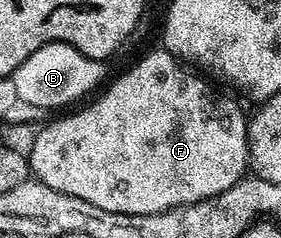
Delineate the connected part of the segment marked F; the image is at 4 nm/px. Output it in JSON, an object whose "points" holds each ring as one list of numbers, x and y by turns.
{"points":[[157,48,146,54,131,70,126,70,91,106,78,110,75,114,66,114,55,122,50,122,34,138,28,149,30,173,35,179,56,192,68,192,68,196,80,196,80,200,88,200,88,204,96,204,96,208,104,208,104,212,120,212,121,214,159,214,177,206,196,204,200,200,208,200,236,184,247,173,250,161,250,145,246,135,248,114,245,114,230,98,221,98,205,77,191,72,179,59,169,54,164,48]]}

